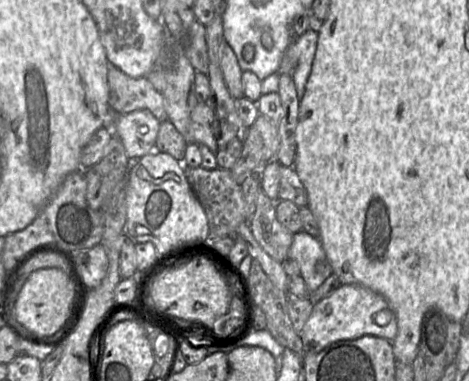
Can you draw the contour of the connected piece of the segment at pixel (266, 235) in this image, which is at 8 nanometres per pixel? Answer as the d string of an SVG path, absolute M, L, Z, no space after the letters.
M260 186L256 210L250 219L252 234L264 251L273 259L284 263L293 242L293 233L282 225L276 216L276 202Z

